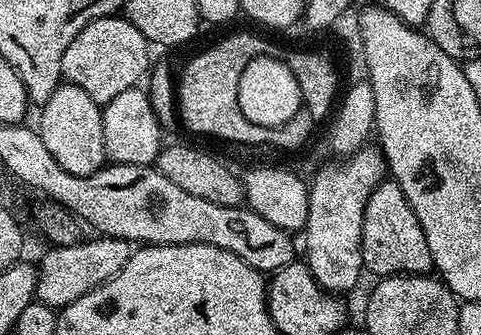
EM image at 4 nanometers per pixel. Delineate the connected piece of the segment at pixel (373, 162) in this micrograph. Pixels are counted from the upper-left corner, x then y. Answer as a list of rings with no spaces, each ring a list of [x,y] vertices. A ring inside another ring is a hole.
[[[362,146],[349,153],[343,164],[326,164],[309,181],[310,197],[308,198],[308,222],[304,229],[306,236],[306,257],[304,263],[316,278],[321,288],[335,294],[346,294],[349,288],[358,284],[358,275],[363,275],[362,262],[362,219],[364,206],[368,206],[368,198],[376,185],[381,184],[387,175],[386,160],[381,151],[374,146]]]

